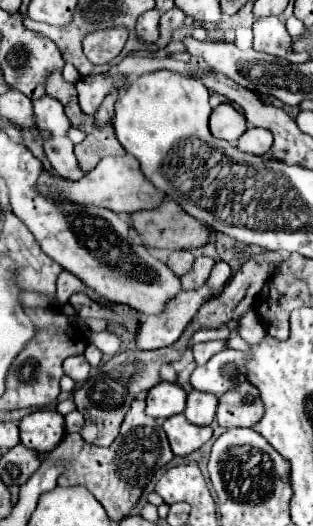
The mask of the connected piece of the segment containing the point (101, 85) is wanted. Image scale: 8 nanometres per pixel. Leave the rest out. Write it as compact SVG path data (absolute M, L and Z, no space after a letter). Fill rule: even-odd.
M102 74L98 76L86 76L82 80L78 80L76 88L78 88L78 102L80 108L86 114L94 114L96 106L100 106L100 102L104 100L104 96L116 88L116 86L126 86L128 78L126 76L114 76L114 78L104 78Z

